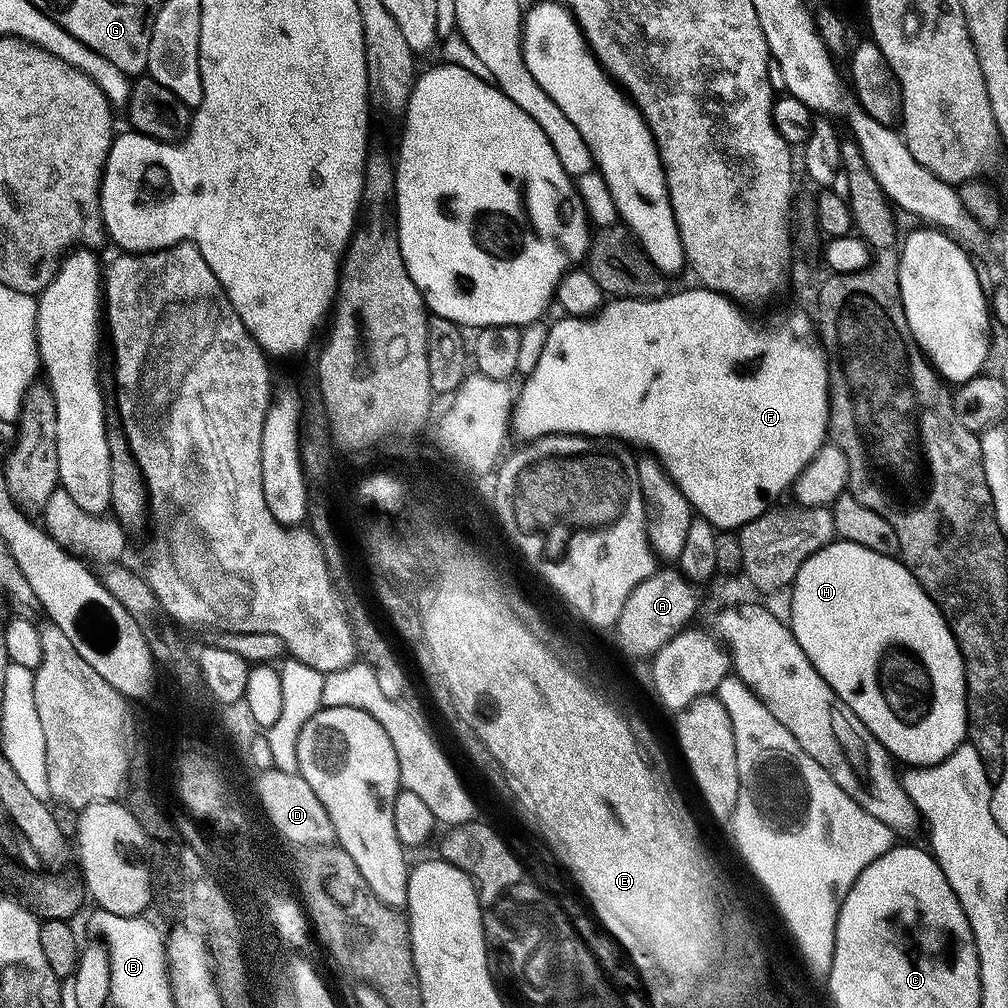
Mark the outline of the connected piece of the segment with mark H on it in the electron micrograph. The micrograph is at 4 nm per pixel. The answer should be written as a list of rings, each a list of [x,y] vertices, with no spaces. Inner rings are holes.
[[[837,539],[835,542],[827,544],[822,550],[818,550],[798,570],[795,580],[790,585],[793,598],[793,612],[790,627],[794,638],[798,638],[798,646],[810,658],[814,670],[826,678],[826,682],[858,714],[858,718],[878,738],[878,742],[888,751],[889,756],[900,760],[904,766],[915,766],[918,768],[928,768],[931,764],[942,762],[955,748],[965,743],[968,735],[968,711],[966,710],[966,694],[964,693],[964,663],[962,654],[958,650],[956,640],[952,632],[948,629],[948,622],[944,615],[938,610],[938,606],[922,590],[922,586],[912,577],[910,570],[899,559],[874,554],[874,550],[866,550],[866,546],[858,546],[854,542],[846,542]]]

